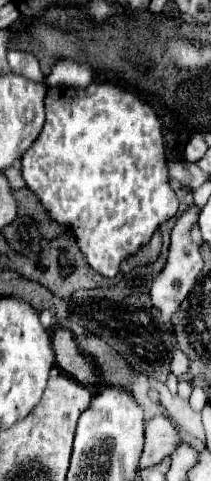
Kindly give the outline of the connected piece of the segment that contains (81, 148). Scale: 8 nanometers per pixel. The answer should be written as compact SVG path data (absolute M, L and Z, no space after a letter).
M94 82L88 90L48 90L46 124L40 138L24 152L22 176L50 216L72 228L88 264L108 278L114 278L120 262L148 244L154 230L178 212L178 198L168 184L162 126L156 112L134 94L112 84Z

